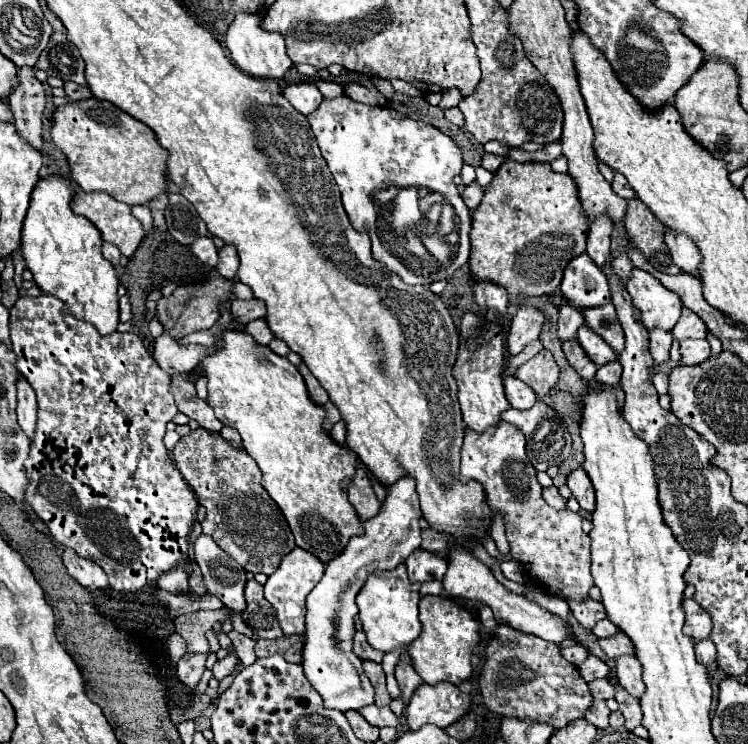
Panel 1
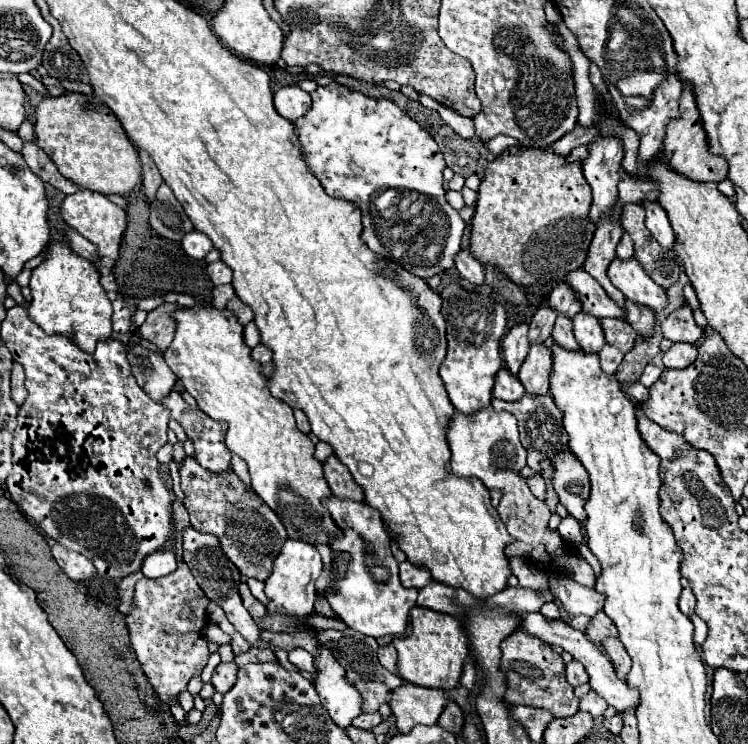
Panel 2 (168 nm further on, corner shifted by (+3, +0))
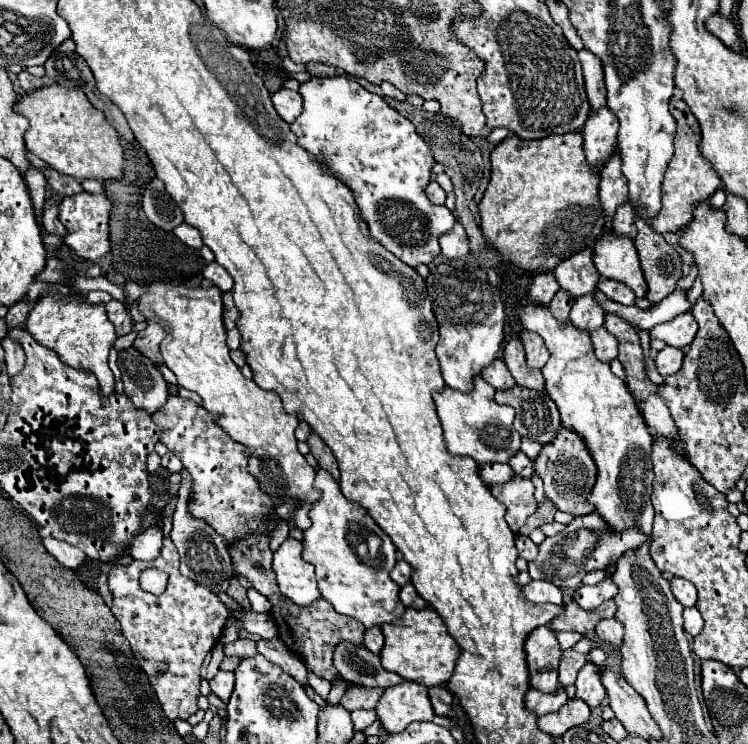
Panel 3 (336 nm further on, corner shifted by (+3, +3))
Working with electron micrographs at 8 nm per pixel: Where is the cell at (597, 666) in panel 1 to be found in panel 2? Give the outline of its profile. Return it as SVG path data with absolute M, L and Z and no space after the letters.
M573 660L571 664L565 666L565 676L567 676L567 682L571 686L579 686L579 684L587 684L589 682L589 676L587 676L583 664L577 662L577 660Z

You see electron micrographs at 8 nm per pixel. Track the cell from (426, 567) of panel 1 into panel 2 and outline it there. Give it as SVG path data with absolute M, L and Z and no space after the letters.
M405 560L403 564L399 564L399 568L401 568L401 584L407 588L423 588L433 582L433 576L425 566L415 566L413 562Z

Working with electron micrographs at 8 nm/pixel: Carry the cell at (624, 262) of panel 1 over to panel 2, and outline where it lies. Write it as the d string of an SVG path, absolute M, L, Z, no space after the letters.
M623 234L621 242L617 244L617 258L619 260L631 260L633 258L633 240L627 234Z

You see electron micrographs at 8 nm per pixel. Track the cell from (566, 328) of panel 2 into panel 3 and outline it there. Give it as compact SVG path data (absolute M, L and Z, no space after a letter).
M559 289L559 291L555 293L555 297L553 297L553 301L549 303L549 309L551 309L553 317L557 317L557 321L567 323L567 321L569 321L571 305L573 305L573 297L571 297L567 291Z

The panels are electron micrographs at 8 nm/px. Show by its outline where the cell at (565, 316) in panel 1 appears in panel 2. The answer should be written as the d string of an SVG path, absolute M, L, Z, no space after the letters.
M559 284L553 288L553 292L549 294L549 308L555 314L563 314L571 320L581 312L579 300L575 300L575 296L571 296L571 288L567 288L567 284Z

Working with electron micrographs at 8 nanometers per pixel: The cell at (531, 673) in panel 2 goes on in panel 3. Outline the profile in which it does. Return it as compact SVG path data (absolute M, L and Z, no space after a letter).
M547 625L537 627L525 641L525 653L531 687L541 689L543 693L553 693L559 689L557 667L561 659L561 647L555 631Z

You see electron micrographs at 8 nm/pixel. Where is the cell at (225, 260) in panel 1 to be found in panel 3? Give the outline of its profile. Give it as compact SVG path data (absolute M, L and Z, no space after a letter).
M207 263L207 267L205 267L205 271L203 271L203 277L205 279L209 279L215 287L219 287L223 293L225 291L231 291L231 287L233 287L233 279L231 279L231 275L219 265L219 263Z

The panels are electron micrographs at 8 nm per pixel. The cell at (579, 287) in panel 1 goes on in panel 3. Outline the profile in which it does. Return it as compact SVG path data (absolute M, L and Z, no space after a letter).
M675 289L671 295L667 295L663 301L659 301L657 305L653 305L649 309L615 305L615 301L607 301L607 297L603 297L603 293L599 293L599 291L595 291L595 297L607 313L615 313L629 323L637 323L645 331L649 331L655 325L667 323L667 321L675 319L679 313L687 313L691 309L691 303L687 299L687 291L683 291L683 289Z

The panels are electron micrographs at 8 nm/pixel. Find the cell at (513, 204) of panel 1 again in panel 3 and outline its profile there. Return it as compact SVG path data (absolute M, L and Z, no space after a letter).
M573 131L573 133L565 133L565 135L549 135L545 139L537 139L537 141L523 141L517 135L509 135L505 137L491 153L491 181L487 185L487 191L479 203L479 215L481 215L481 231L489 237L489 241L497 247L497 251L503 257L509 257L511 263L515 263L517 267L525 269L525 271L547 271L547 269L555 269L555 265L559 265L559 261L571 257L573 253L583 251L585 247L591 247L603 233L605 227L605 211L599 203L599 171L595 171L595 165L587 163L585 151L583 151L583 135L581 131Z

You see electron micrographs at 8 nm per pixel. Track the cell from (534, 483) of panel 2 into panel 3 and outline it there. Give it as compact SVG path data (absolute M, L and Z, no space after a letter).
M517 451L511 459L509 459L509 465L515 473L523 475L523 477L531 477L533 475L533 469L531 469L531 459L523 453L523 451Z

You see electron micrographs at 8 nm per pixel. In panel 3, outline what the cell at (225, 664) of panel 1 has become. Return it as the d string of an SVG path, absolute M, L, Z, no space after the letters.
M219 671L219 673L209 681L209 685L211 685L211 691L213 691L221 701L229 701L231 691L233 691L233 681L235 681L233 673L229 673L229 671Z

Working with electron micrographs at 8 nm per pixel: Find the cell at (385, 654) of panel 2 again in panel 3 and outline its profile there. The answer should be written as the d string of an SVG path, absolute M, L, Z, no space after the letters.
M379 625L365 629L365 647L371 649L371 653L375 653L375 655L383 649L383 633L381 633Z

